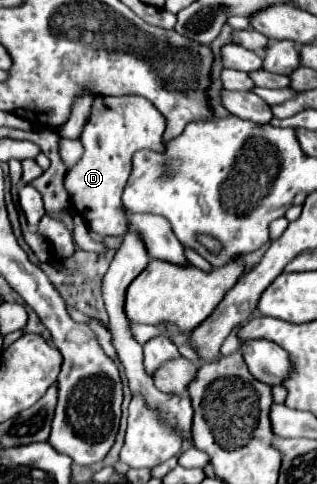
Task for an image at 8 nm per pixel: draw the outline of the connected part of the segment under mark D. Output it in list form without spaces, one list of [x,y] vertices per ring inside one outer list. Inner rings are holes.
[[[123,95],[123,97],[95,97],[91,103],[91,113],[85,123],[81,143],[85,147],[83,157],[65,173],[63,185],[69,193],[69,201],[73,209],[83,217],[85,225],[101,235],[123,237],[127,227],[125,209],[121,203],[123,183],[131,175],[131,159],[139,149],[163,151],[161,135],[165,123],[161,113],[139,95]]]

